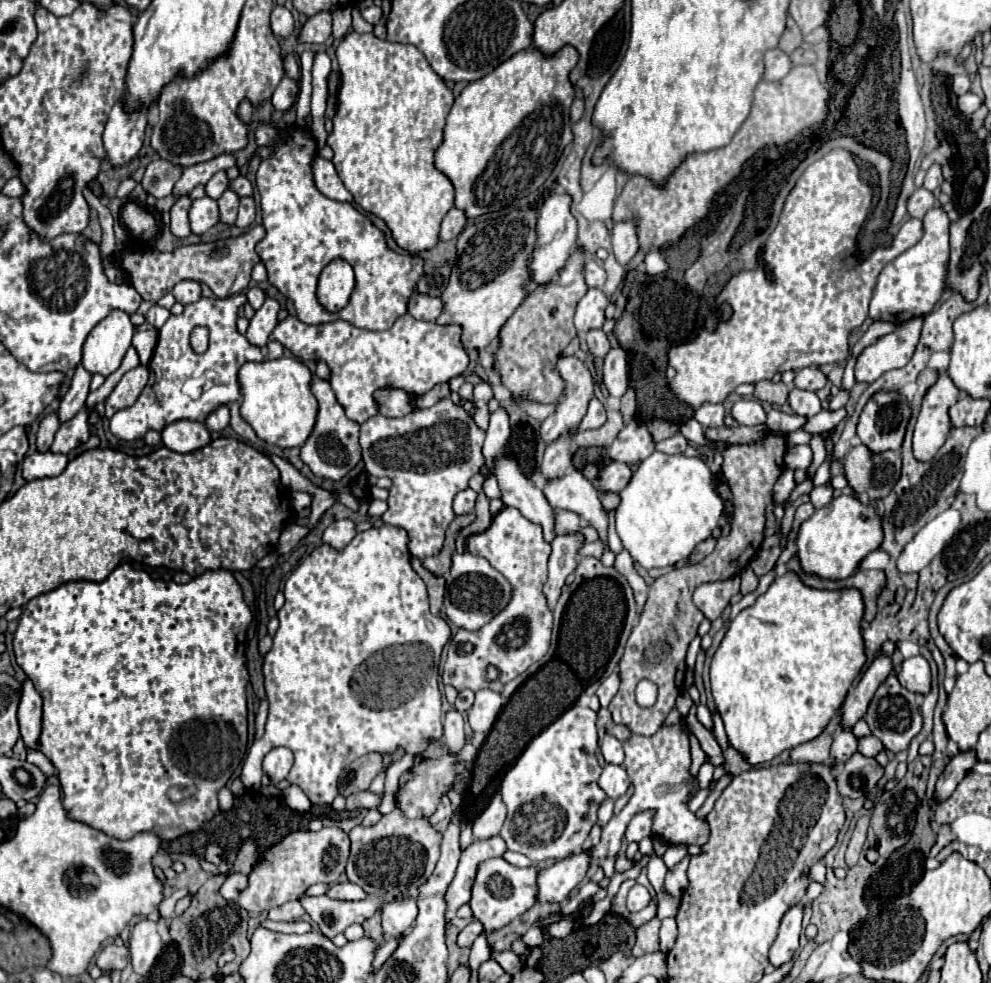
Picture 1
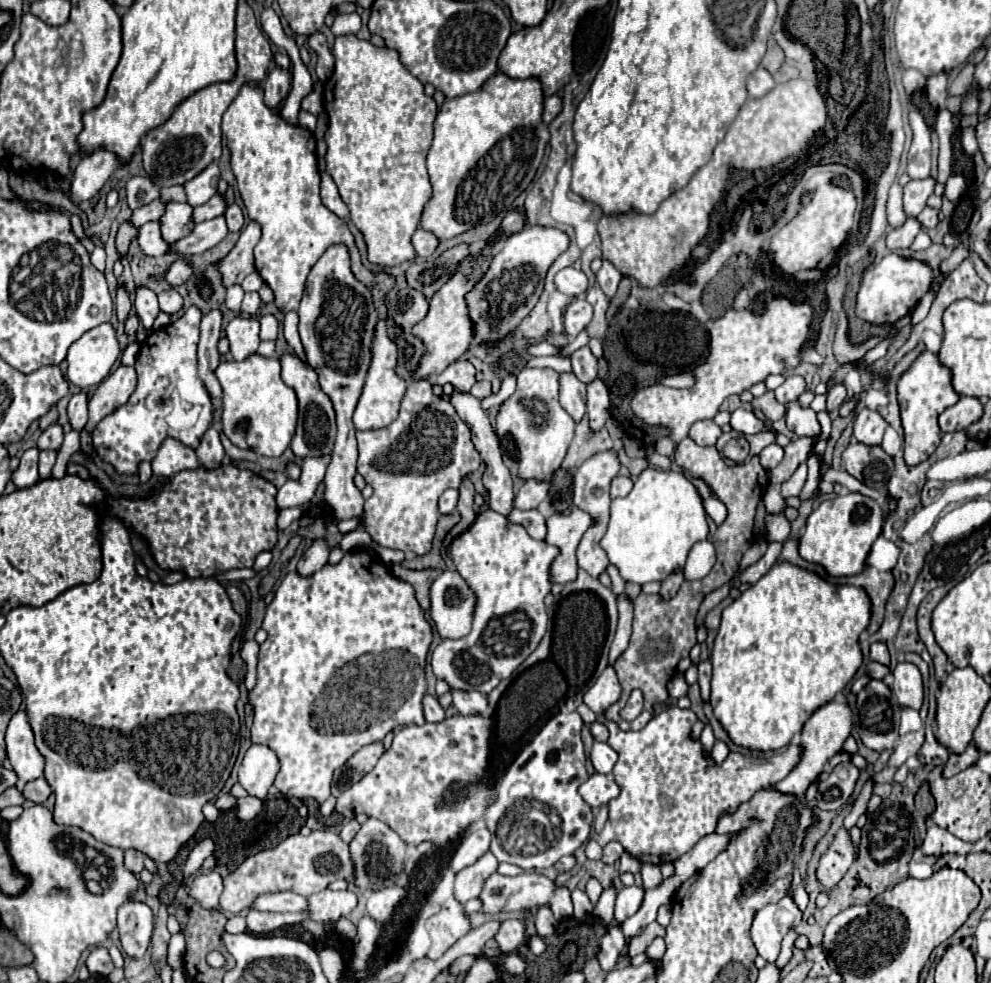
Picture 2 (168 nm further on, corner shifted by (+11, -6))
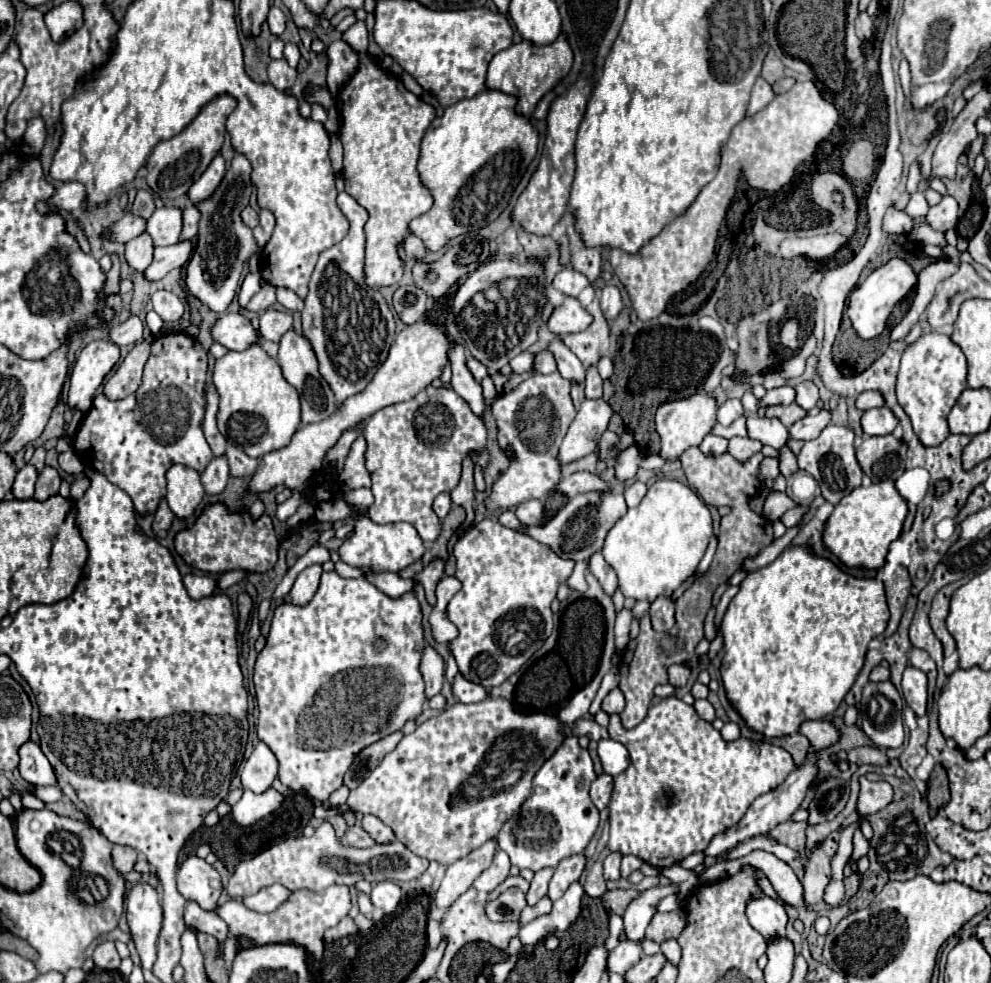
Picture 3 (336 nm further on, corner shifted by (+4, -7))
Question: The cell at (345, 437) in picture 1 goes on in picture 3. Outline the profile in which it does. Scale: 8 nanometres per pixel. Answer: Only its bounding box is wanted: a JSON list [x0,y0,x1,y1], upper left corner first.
[277,329,335,425]

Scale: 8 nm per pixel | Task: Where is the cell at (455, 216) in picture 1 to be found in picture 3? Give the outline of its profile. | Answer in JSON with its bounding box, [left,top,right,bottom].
[403,235,427,261]

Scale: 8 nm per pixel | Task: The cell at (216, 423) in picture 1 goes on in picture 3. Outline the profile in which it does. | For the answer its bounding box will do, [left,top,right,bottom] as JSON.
[201,455,229,495]

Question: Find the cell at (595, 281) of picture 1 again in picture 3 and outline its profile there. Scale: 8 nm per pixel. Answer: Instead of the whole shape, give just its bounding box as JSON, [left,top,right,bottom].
[553,269,589,297]

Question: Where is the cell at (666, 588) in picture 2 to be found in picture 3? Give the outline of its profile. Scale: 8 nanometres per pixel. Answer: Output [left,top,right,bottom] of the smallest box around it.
[649,597,675,631]

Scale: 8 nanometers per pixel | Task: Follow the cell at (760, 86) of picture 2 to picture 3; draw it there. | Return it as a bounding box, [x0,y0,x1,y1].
[747,77,775,115]

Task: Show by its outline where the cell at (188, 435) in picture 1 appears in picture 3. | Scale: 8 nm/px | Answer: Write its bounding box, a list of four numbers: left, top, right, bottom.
[167,465,205,519]

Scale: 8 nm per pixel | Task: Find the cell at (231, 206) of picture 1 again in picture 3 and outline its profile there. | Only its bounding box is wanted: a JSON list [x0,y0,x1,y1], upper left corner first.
[143,241,193,281]

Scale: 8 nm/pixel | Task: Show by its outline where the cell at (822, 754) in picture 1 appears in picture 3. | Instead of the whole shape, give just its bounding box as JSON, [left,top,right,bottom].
[607,695,795,869]

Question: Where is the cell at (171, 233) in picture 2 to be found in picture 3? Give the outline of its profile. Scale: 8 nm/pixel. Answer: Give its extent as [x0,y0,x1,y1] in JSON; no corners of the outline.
[145,207,181,247]

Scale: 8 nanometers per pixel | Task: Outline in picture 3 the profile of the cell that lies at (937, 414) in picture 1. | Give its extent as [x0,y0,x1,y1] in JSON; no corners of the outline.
[897,331,967,445]

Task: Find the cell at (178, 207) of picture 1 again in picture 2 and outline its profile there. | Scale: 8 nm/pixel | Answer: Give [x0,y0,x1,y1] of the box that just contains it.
[138,220,170,256]

